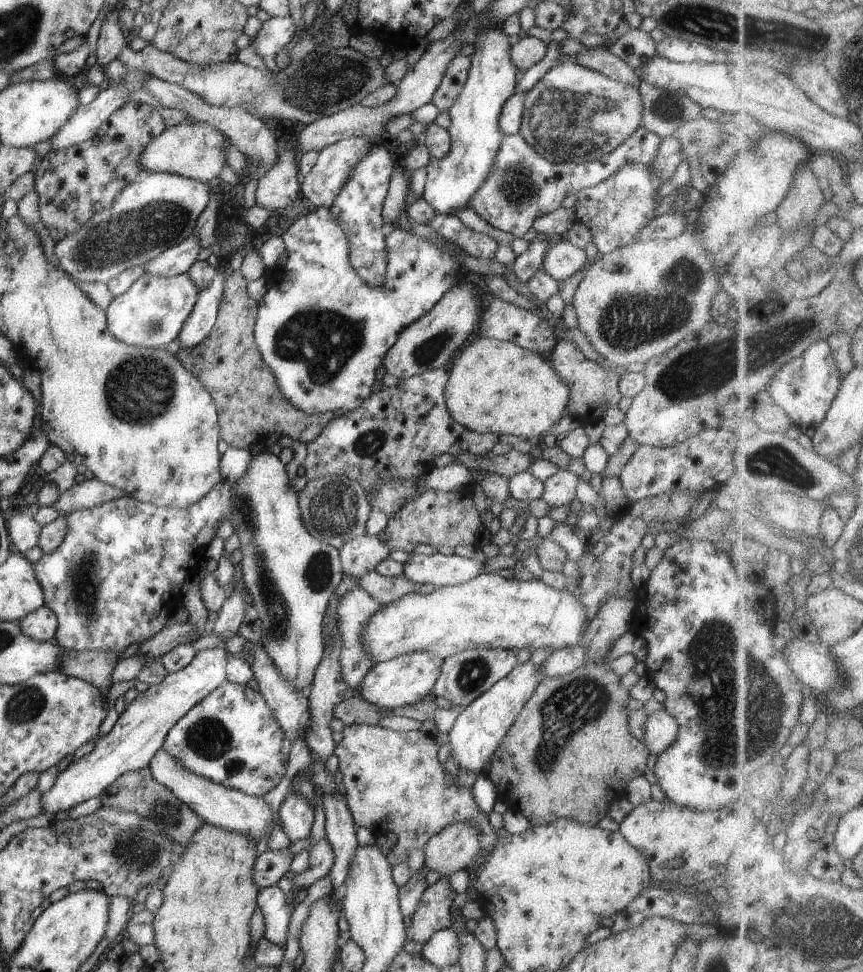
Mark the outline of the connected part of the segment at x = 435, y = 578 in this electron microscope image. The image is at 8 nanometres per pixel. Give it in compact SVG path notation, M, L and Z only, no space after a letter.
M438 551L430 555L410 553L404 564L403 576L418 587L432 584L435 587L456 586L480 576L485 570L486 560L462 556L442 555Z

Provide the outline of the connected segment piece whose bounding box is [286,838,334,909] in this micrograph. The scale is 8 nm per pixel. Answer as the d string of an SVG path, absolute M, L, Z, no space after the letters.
M324 838L310 848L310 866L296 874L292 879L292 890L287 894L288 906L292 909L292 902L298 890L307 890L318 880L326 877L334 865L334 852L332 846Z

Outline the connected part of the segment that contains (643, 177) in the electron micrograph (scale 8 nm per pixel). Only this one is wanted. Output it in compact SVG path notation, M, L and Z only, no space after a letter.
M626 163L624 164L623 168L621 170L618 170L615 172L615 174L612 174L610 177L607 177L603 182L600 182L599 184L596 184L594 187L589 188L582 188L582 190L578 190L576 192L576 206L574 206L574 211L576 212L576 218L580 224L587 227L588 230L590 230L592 234L592 242L596 245L596 248L598 251L602 254L610 254L610 252L614 252L616 248L628 245L634 241L636 241L636 236L640 234L642 231L642 228L645 228L654 220L655 215L654 211L656 211L657 208L657 201L660 202L660 197L658 195L659 189L666 183L670 182L670 178L668 180L664 180L662 176L658 176L656 172L654 172L654 167L652 165L642 165L639 163Z

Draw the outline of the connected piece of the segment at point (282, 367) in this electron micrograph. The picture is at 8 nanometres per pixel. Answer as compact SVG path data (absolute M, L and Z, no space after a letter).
M318 208L314 212L310 212L310 214L301 216L298 220L294 218L294 222L286 227L281 239L284 241L287 251L286 262L280 268L268 270L266 274L266 293L258 303L254 329L258 352L260 352L264 362L276 377L282 396L288 402L291 402L294 408L309 415L322 415L325 412L333 413L336 410L342 410L344 413L350 412L362 406L362 403L373 393L374 384L377 382L376 370L383 364L386 352L394 346L394 343L398 340L398 335L416 319L422 318L422 315L426 314L446 294L446 291L454 286L453 283L461 272L461 266L464 265L457 260L457 256L454 256L455 249L457 249L455 245L452 252L444 242L432 241L432 237L424 238L413 231L400 229L399 226L392 227L386 230L385 236L388 248L386 280L384 280L382 286L366 286L366 282L362 282L362 279L350 264L350 238L348 238L348 232L340 226L338 218L334 218L334 212L330 212L330 208Z

